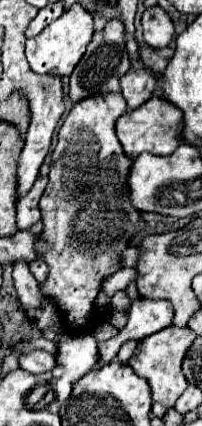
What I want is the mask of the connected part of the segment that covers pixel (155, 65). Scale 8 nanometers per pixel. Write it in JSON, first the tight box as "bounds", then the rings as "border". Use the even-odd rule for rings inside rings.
{"bounds":[140,45,174,73],"border":[[[140,45],[140,61],[146,65],[146,67],[152,67],[154,71],[162,73],[168,65],[168,59],[172,57],[174,49],[166,47],[166,49],[152,49],[148,45]]]}

